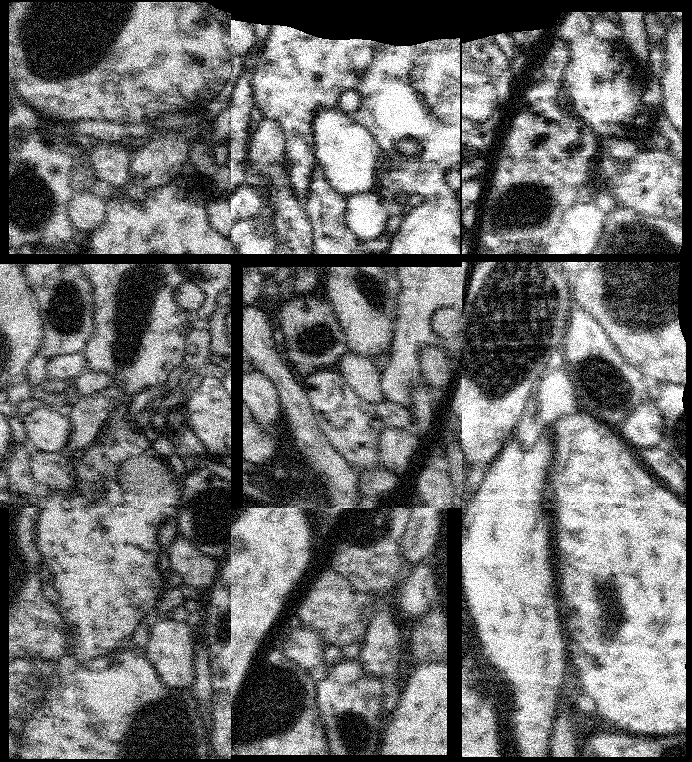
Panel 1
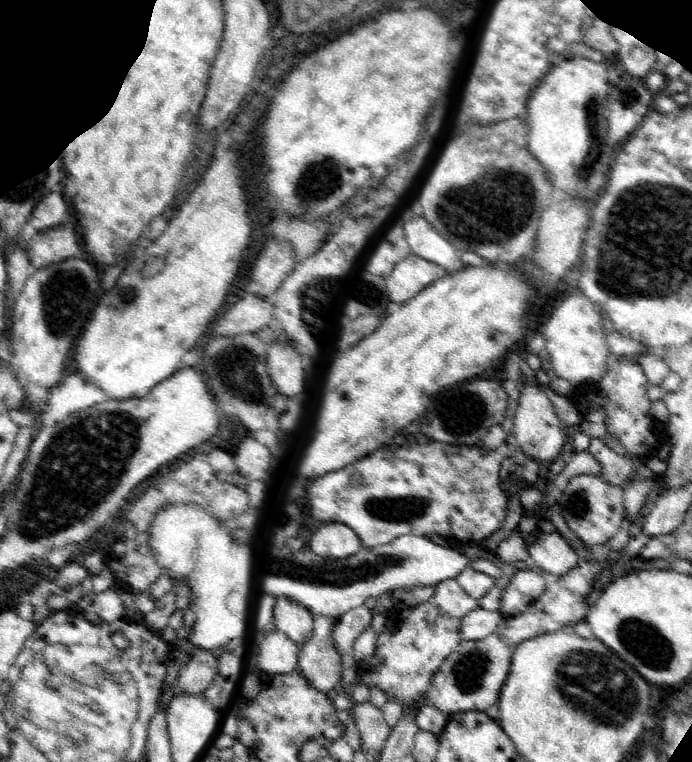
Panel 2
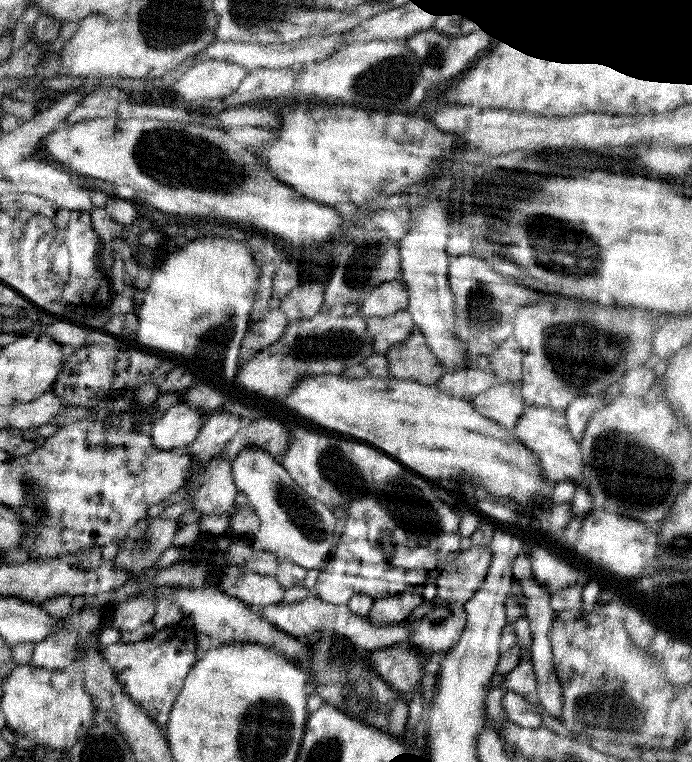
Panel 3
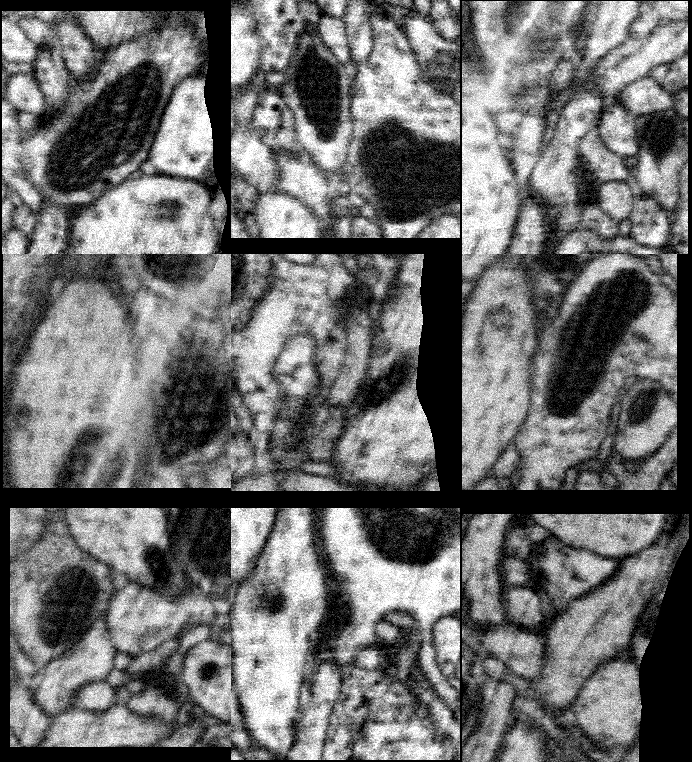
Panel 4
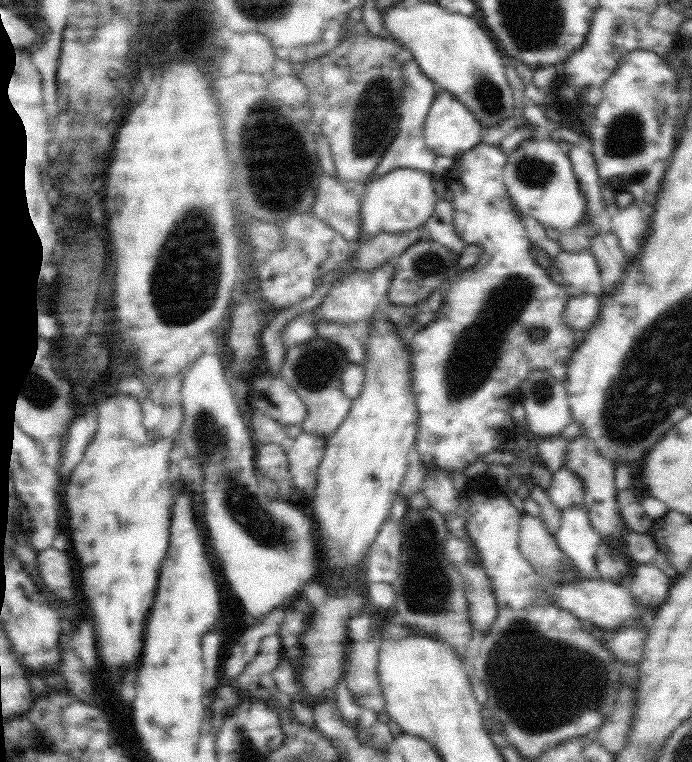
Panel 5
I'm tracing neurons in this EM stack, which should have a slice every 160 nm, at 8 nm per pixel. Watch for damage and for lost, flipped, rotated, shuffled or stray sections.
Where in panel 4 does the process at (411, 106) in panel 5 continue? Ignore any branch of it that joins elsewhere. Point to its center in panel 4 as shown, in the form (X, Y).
(92, 660)

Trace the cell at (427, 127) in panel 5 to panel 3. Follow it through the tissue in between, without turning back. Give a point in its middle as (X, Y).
(610, 551)

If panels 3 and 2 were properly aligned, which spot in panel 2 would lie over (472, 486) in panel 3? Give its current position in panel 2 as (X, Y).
(438, 376)

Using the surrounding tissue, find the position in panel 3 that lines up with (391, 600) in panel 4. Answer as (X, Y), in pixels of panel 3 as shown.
(151, 278)

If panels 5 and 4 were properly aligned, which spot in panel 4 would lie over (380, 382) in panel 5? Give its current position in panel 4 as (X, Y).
(484, 372)

